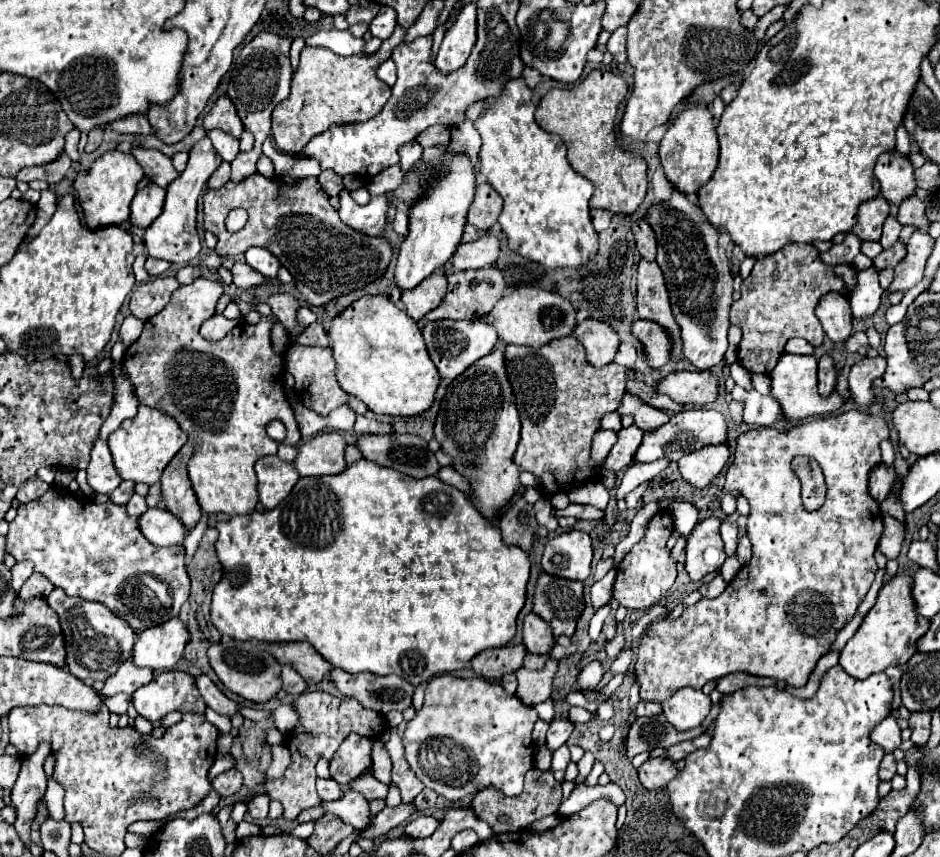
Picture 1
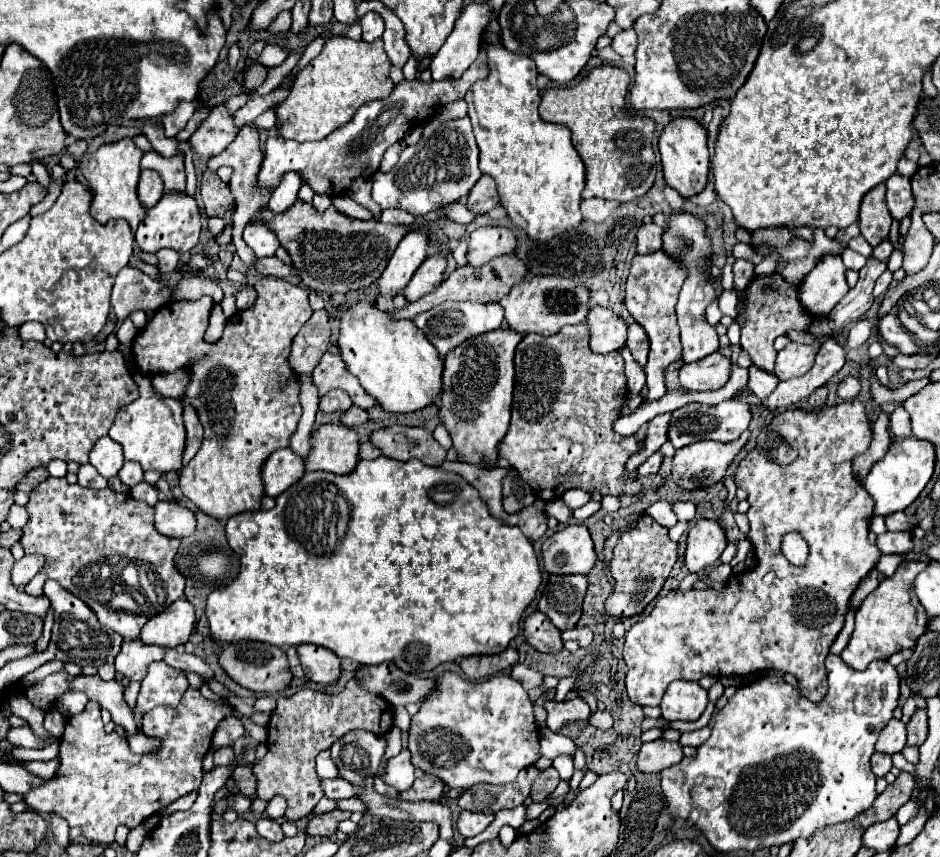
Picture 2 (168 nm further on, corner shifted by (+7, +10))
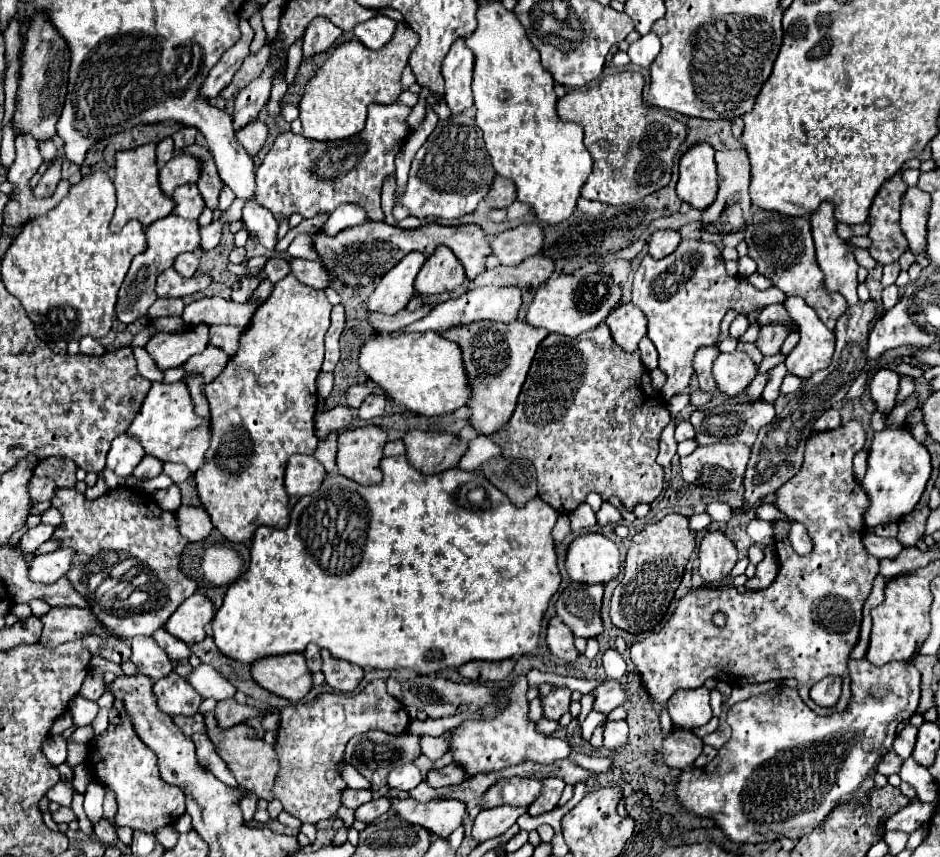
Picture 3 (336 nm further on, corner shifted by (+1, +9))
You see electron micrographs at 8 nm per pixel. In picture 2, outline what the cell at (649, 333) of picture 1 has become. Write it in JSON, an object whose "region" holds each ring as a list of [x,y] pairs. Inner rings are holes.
{"region":[[[631,322],[631,324],[629,324],[627,348],[631,350],[631,354],[633,354],[633,358],[639,362],[639,366],[645,366],[647,352],[649,352],[649,340],[647,340],[647,336],[645,336],[645,330],[643,330],[637,322]]]}

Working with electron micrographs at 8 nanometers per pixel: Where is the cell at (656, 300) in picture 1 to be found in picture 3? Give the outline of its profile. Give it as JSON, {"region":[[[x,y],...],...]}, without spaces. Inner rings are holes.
{"region":[[[681,241],[671,255],[659,261],[645,255],[635,271],[631,303],[647,315],[647,337],[659,353],[659,369],[667,375],[661,397],[669,401],[689,385],[695,349],[713,345],[719,339],[719,325],[729,309],[747,315],[753,309],[763,309],[771,303],[783,301],[785,293],[781,289],[771,287],[767,291],[757,291],[747,279],[729,277],[725,273],[721,251],[713,243]]]}

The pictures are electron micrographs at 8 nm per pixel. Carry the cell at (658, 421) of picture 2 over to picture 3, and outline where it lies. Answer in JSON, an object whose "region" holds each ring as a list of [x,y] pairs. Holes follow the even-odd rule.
{"region":[[[685,419],[677,421],[677,425],[675,425],[675,439],[677,441],[685,441],[685,439],[693,439],[693,437],[695,437],[695,431],[691,429],[691,423],[685,421]]]}

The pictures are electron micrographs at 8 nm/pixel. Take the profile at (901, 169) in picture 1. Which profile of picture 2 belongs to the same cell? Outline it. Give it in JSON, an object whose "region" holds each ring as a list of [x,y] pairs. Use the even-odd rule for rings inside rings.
{"region":[[[893,174],[887,182],[887,206],[895,220],[903,220],[911,216],[915,208],[915,198],[911,192],[911,180],[899,174]]]}

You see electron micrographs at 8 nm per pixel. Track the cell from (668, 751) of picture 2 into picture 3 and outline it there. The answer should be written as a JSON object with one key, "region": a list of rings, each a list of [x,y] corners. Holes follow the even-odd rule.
{"region":[[[677,729],[663,739],[663,761],[671,769],[687,769],[701,755],[703,741],[691,731]]]}

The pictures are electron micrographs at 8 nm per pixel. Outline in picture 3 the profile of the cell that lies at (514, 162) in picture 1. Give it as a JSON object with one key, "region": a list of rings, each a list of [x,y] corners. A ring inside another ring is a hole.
{"region":[[[499,1],[485,3],[477,11],[477,29],[467,37],[467,47],[475,53],[475,77],[473,97],[477,115],[475,121],[483,131],[485,147],[497,175],[511,179],[517,187],[517,201],[529,203],[535,217],[541,223],[557,225],[569,219],[581,197],[581,187],[593,171],[593,159],[583,145],[583,129],[577,123],[565,123],[555,113],[555,91],[553,77],[541,65],[539,51],[527,41],[523,25],[513,11],[507,11]]]}

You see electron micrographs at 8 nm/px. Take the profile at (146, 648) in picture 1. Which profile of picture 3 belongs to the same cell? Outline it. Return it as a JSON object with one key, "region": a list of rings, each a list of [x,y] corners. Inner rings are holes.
{"region":[[[195,593],[183,605],[179,605],[179,609],[163,627],[167,633],[191,647],[205,639],[205,625],[211,621],[213,611],[213,603],[207,601],[201,593]]]}

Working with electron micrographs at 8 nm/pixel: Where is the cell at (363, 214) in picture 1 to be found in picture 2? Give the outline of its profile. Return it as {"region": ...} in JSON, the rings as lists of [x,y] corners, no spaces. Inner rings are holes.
{"region":[[[431,118],[423,126],[421,140],[401,152],[399,164],[391,172],[373,174],[373,200],[381,204],[383,210],[401,208],[413,216],[427,216],[437,208],[445,208],[445,204],[465,200],[479,178],[479,150],[469,118],[449,122]]]}

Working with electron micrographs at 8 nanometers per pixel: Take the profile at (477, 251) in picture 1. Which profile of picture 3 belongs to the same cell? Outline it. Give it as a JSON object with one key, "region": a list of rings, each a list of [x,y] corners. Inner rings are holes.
{"region":[[[523,223],[515,229],[497,233],[491,239],[491,251],[501,265],[515,267],[523,259],[537,255],[543,247],[543,231],[537,223]]]}

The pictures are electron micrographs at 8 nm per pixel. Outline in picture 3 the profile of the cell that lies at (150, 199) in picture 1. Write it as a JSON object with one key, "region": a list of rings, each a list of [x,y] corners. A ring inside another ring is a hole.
{"region":[[[175,153],[173,159],[159,169],[161,191],[167,193],[167,197],[171,197],[175,187],[195,183],[197,175],[199,175],[199,163],[195,163],[195,159],[187,157],[185,153]]]}

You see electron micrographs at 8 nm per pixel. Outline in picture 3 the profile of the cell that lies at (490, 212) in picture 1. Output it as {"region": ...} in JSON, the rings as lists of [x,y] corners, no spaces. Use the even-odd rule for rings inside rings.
{"region":[[[495,177],[493,185],[485,197],[485,203],[493,209],[505,209],[515,201],[515,185],[503,177]]]}

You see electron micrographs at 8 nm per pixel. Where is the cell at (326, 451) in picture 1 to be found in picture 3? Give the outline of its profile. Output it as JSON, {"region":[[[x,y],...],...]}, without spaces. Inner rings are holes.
{"region":[[[375,425],[339,433],[339,439],[337,439],[339,473],[361,485],[379,483],[381,481],[379,463],[383,459],[381,451],[385,441],[387,441],[387,435]]]}

